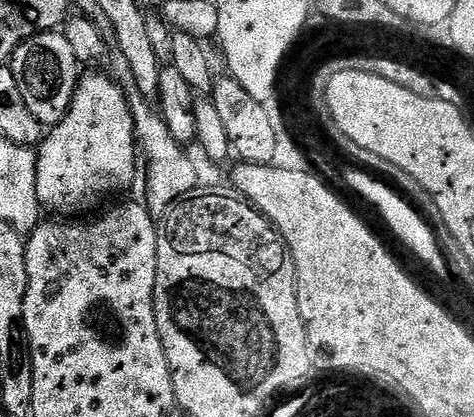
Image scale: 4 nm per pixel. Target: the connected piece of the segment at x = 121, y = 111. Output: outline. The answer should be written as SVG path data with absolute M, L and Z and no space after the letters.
M84 73L75 87L75 96L67 115L56 126L50 127L37 150L36 186L41 206L48 211L56 210L59 216L75 216L78 210L97 205L102 194L119 194L129 189L135 178L135 152L137 156L134 116L122 88L115 78L106 73Z

